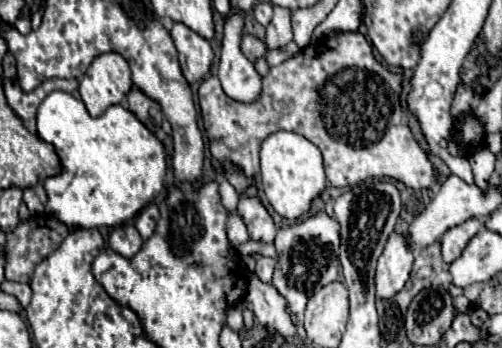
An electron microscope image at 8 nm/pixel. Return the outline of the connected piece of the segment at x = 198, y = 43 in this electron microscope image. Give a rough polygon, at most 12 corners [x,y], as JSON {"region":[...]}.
{"region":[[174,23],[186,81],[206,77],[214,59],[210,43],[184,23]]}

